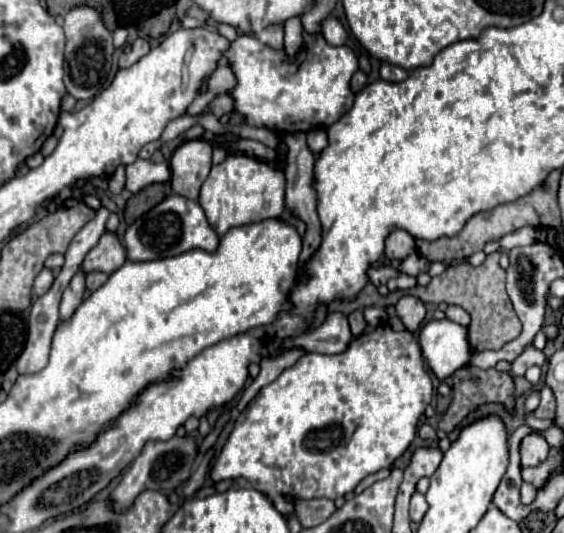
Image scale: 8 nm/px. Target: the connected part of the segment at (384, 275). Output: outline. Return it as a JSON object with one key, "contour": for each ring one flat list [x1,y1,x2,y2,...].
{"contour":[[373,265,369,268,367,275,369,280,376,286,386,284,392,278,396,278,399,275,399,271,396,268,390,266,383,266,378,268]]}

